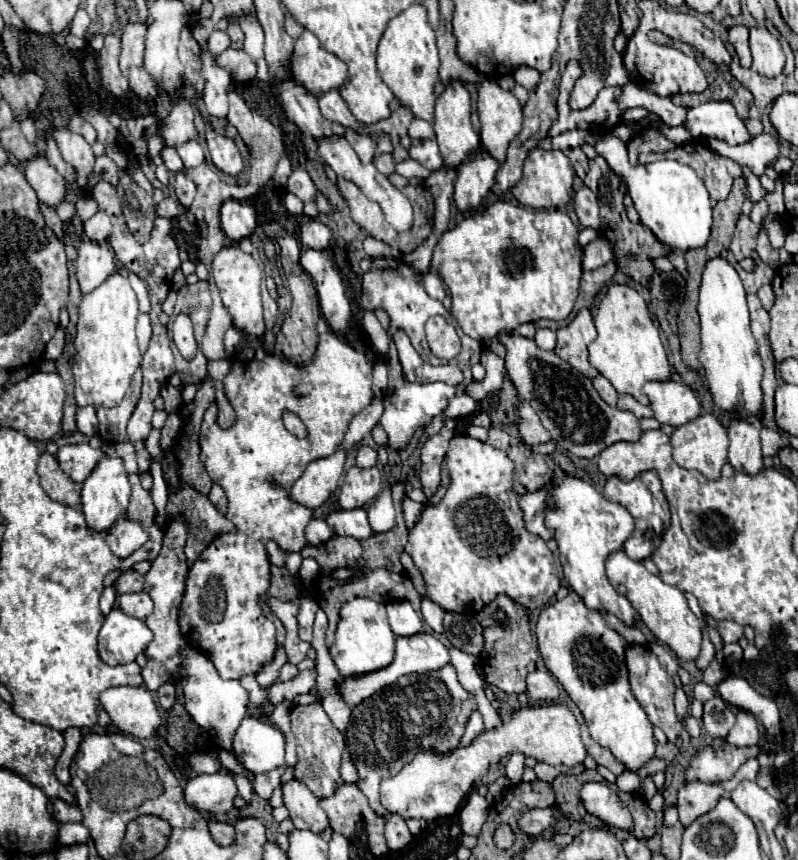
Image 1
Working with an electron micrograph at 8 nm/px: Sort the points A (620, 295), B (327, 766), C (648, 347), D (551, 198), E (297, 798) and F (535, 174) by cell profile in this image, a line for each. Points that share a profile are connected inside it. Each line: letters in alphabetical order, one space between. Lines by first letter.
A C
B
D F
E

